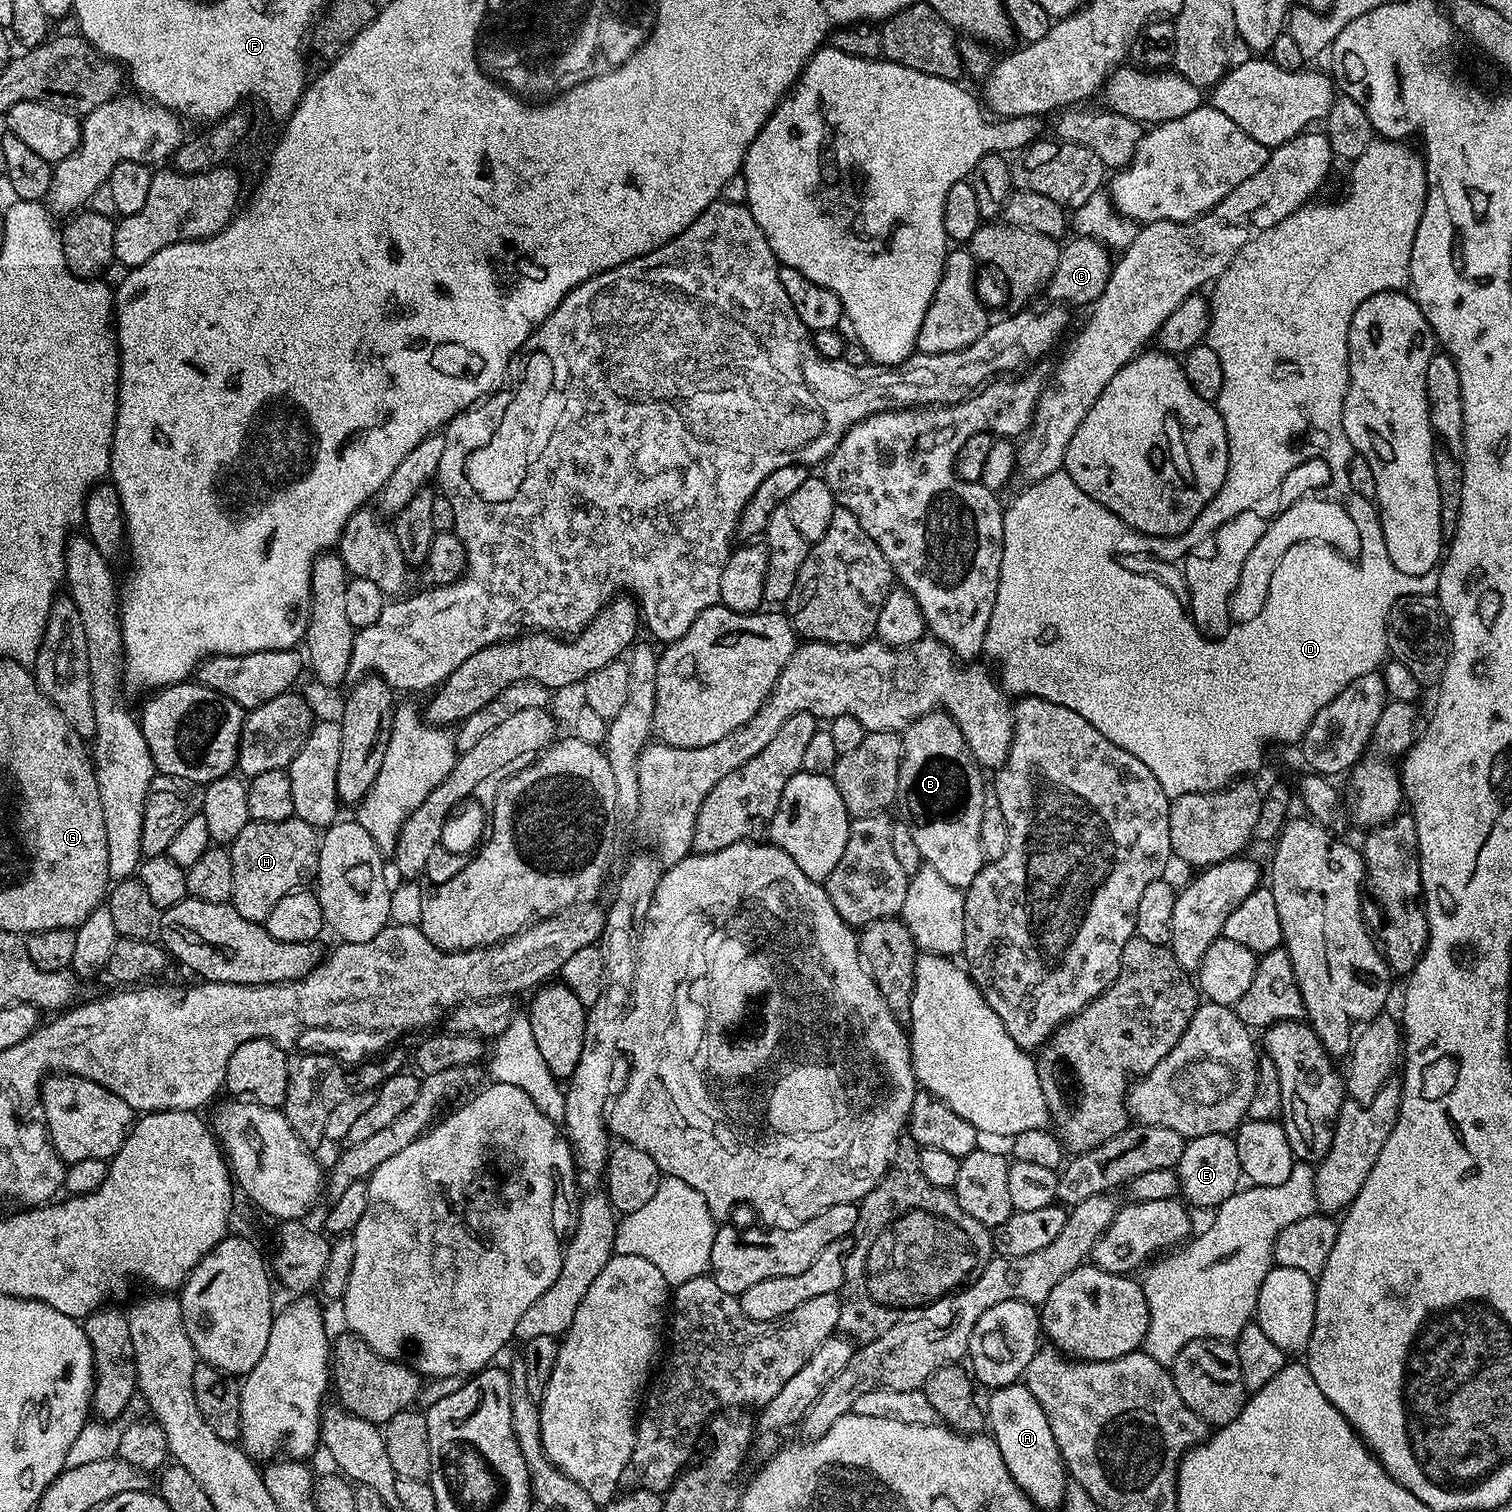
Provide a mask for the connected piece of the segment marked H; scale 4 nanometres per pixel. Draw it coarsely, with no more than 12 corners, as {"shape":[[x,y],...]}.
{"shape":[[295,818],[231,840],[231,905],[263,922],[316,874],[321,837]]}

